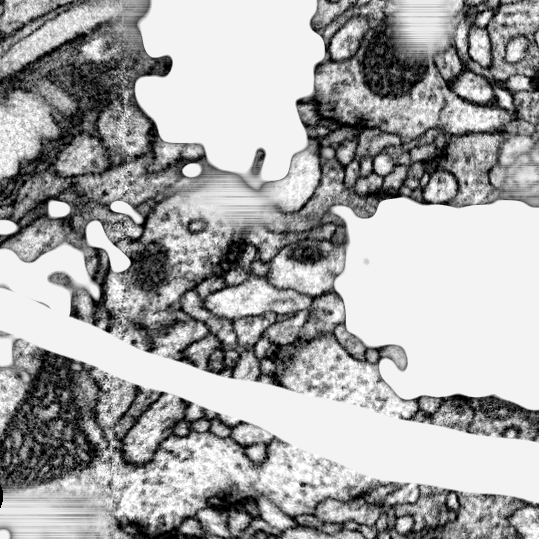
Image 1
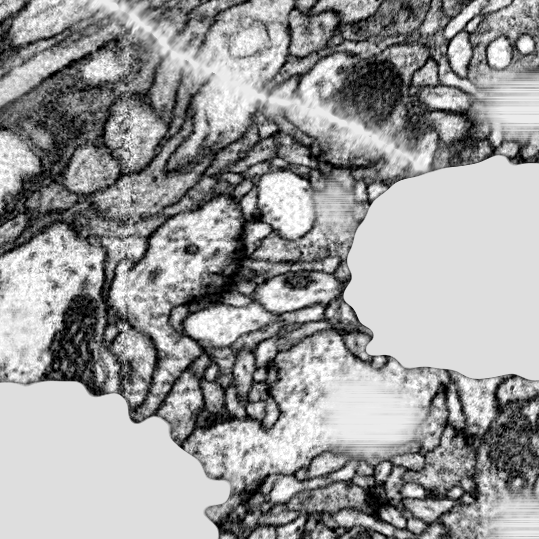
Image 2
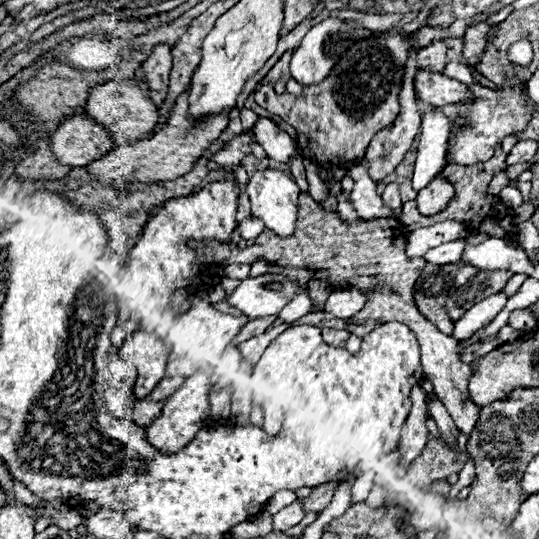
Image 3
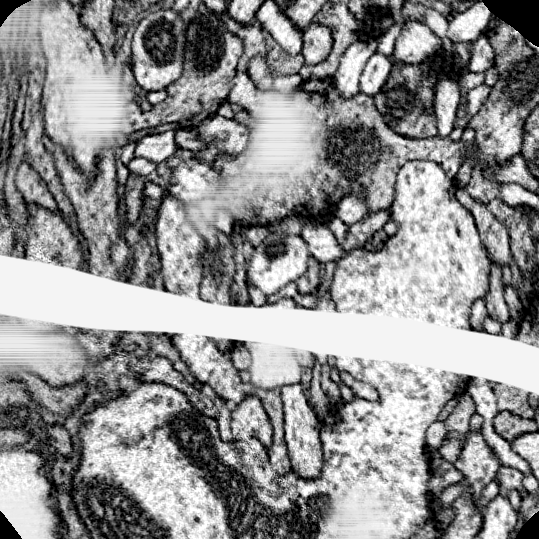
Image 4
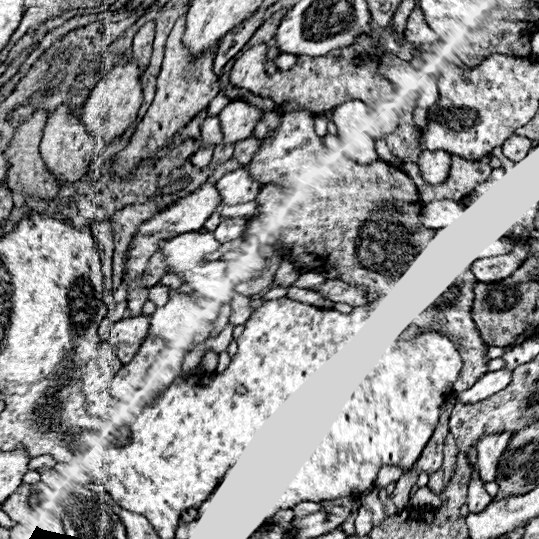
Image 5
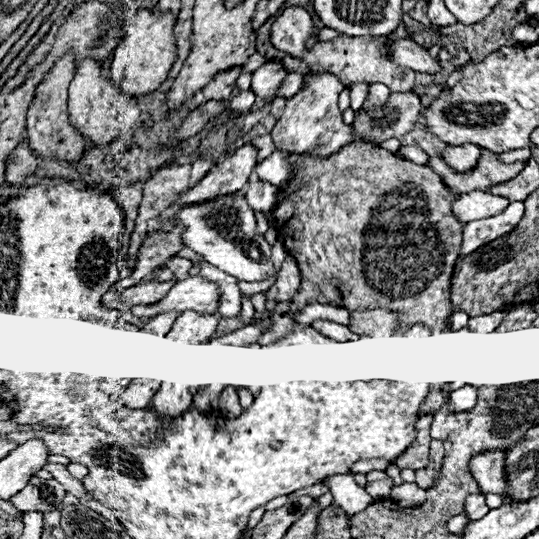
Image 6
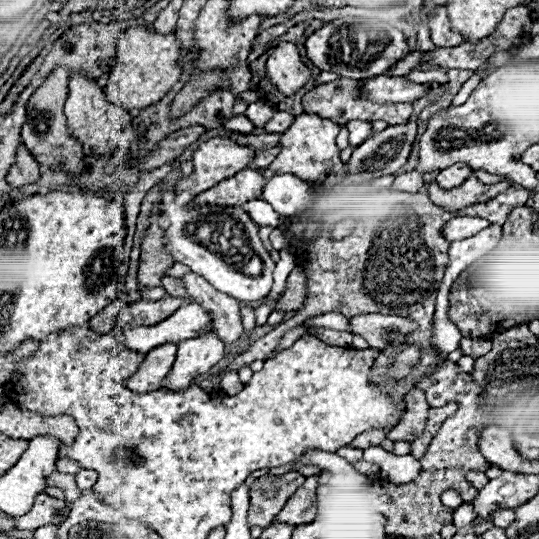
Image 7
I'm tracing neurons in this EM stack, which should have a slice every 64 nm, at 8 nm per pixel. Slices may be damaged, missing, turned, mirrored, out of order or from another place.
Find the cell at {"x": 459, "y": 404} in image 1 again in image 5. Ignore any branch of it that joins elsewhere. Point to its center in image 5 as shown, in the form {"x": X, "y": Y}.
{"x": 440, "y": 482}

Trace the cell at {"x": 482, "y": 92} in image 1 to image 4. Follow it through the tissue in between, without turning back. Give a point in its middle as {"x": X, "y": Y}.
{"x": 245, "y": 6}

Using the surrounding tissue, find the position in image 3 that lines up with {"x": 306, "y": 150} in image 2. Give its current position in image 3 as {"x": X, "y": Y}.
{"x": 289, "y": 144}

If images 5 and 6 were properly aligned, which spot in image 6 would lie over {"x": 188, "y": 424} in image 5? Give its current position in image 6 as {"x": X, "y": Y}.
{"x": 207, "y": 477}

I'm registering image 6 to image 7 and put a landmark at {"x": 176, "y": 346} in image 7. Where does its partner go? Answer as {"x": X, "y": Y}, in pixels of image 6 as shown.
{"x": 175, "y": 315}

